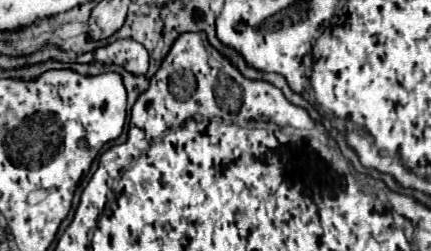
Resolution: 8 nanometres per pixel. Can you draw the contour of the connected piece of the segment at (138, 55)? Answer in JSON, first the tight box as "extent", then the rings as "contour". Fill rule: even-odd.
{"extent":[93,40,149,76],"contour":[[[117,40],[99,48],[93,56],[99,64],[117,64],[135,76],[147,74],[149,68],[149,52],[135,40]]]}

